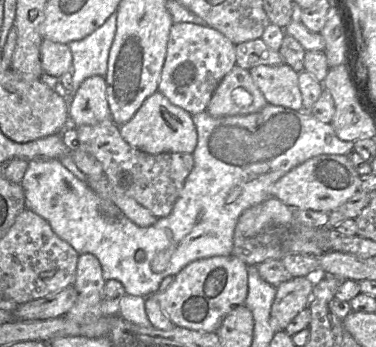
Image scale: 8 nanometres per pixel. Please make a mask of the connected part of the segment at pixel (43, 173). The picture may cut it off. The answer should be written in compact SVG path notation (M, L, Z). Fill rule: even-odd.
M267 104L261 111L256 113L251 113L247 115L237 115L237 116L224 116L224 117L213 117L209 115L206 111L199 112L192 115L193 123L197 130L197 145L192 155L194 158L194 166L190 174L185 180L184 186L178 196L176 202L174 203L171 213L163 218L157 219L157 221L149 227L140 227L134 224L125 216L120 216L117 218L110 218L103 215L99 210L100 197L87 185L85 181L77 178L71 171L69 171L59 159L45 159L37 158L29 161L29 166L20 182L25 195L25 208L33 211L34 213L45 219L53 232L62 240L66 241L71 245L79 255L84 253L91 253L95 255L101 265L102 274L105 281L117 280L123 285L126 294L120 301L119 305L119 316L121 316L125 321L134 323L135 325L142 327L152 326L147 314L145 312L145 300L150 295L158 292L160 283L162 280L168 276L176 276L184 267L189 263L215 256L229 256L233 253L234 245L234 231L236 224L240 215L246 209L257 205L264 200L272 196L273 185L287 172L296 167L297 165L305 162L306 160L321 154L337 154L337 155L348 155L353 151L354 142L343 141L338 138L335 130L331 123L323 123L317 120L310 114L310 110L292 110L289 108L275 106ZM174 247L173 254L170 258L168 267L161 273L154 273L151 269L151 263L154 257L161 251ZM137 251L143 251L145 253L145 259L143 261L137 261L135 255Z

